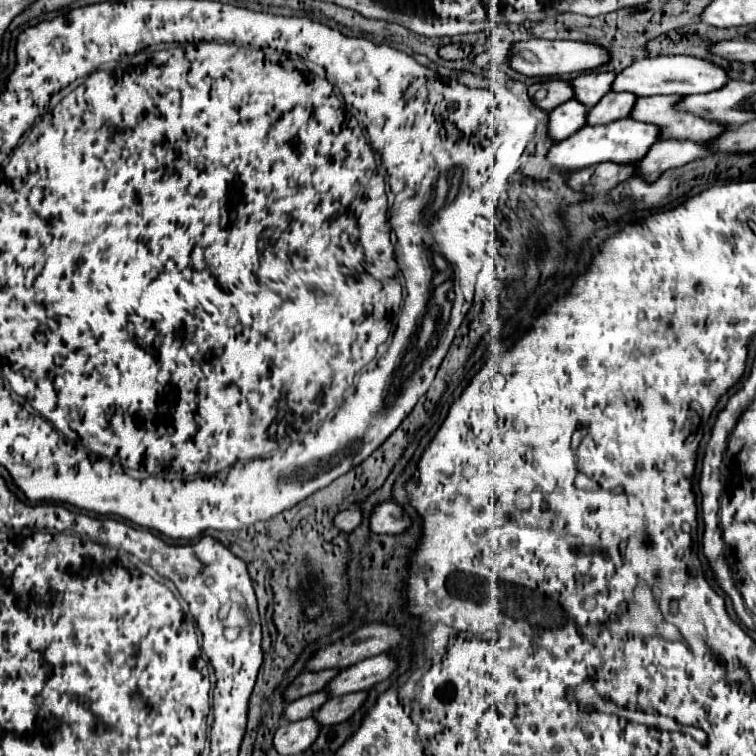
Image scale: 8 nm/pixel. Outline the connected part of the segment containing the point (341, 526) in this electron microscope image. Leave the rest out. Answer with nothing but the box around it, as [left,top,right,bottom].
[333,507,361,533]

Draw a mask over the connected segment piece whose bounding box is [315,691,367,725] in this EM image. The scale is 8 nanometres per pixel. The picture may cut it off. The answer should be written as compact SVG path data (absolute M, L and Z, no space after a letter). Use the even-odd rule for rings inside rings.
M359 691L359 693L351 693L351 695L341 695L341 697L333 697L329 701L325 701L321 705L321 709L315 713L315 721L319 725L335 725L341 723L345 719L349 719L365 701L367 693Z

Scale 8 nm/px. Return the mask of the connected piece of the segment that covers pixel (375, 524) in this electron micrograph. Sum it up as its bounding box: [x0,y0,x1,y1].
[369,501,409,535]

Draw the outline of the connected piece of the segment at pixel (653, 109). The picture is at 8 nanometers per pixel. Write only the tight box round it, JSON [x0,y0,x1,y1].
[629,95,723,141]

